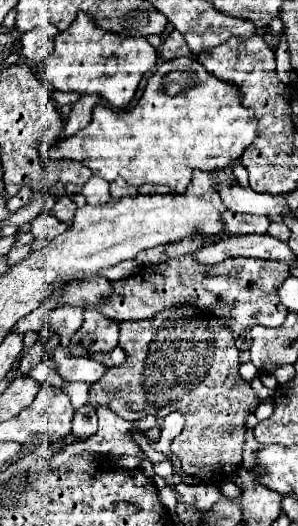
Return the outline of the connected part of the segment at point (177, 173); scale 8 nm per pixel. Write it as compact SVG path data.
M176 58L162 62L156 72L148 78L146 90L138 104L128 112L112 112L108 106L96 106L92 112L92 120L86 128L60 140L54 148L42 148L42 160L78 160L86 168L92 170L94 176L100 176L108 182L122 176L132 186L150 184L166 184L176 194L184 194L186 186L192 180L194 170L220 170L228 168L234 160L242 156L242 152L254 142L256 116L250 108L242 104L242 94L234 84L228 84L216 76L212 76L196 58Z

